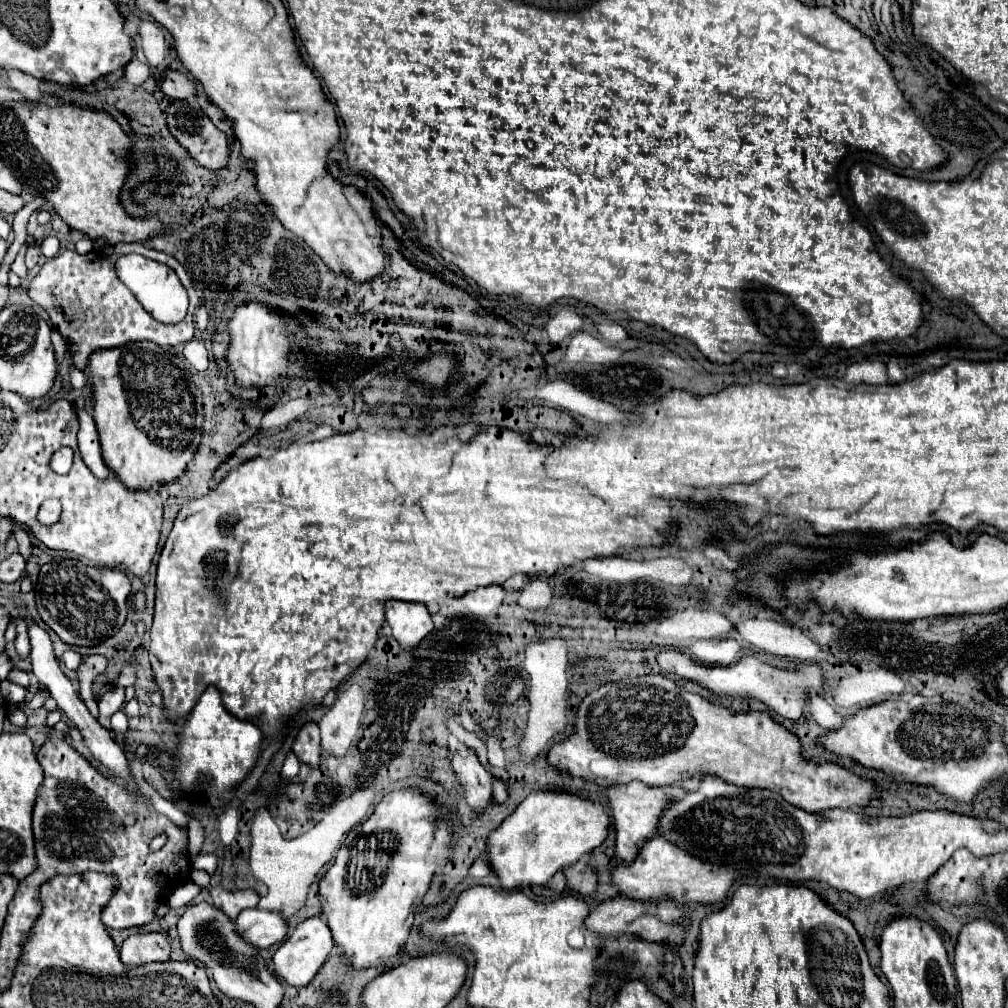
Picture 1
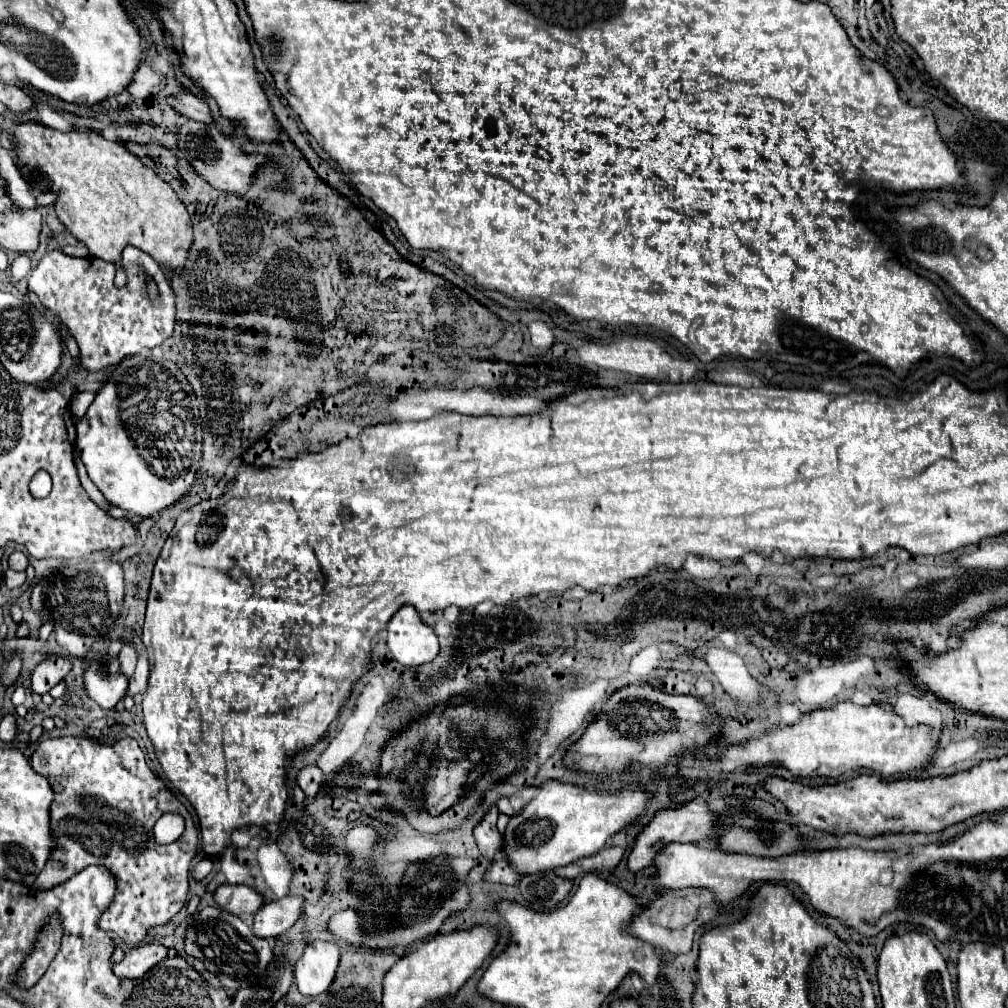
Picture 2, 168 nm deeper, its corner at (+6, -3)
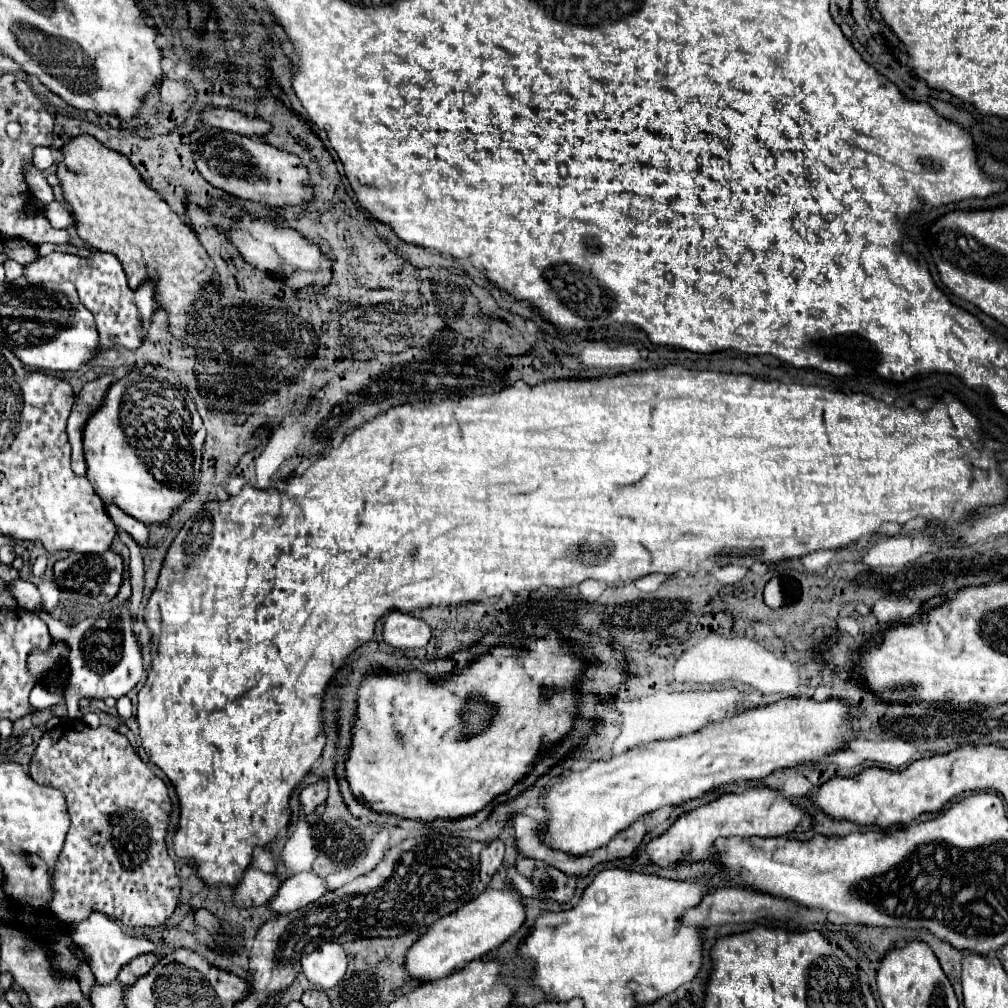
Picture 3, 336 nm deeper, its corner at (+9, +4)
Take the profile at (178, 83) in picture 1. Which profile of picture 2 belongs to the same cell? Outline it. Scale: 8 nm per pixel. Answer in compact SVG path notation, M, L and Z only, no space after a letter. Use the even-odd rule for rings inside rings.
M181 91L177 95L171 95L171 97L167 97L167 101L171 103L171 107L177 113L185 115L187 119L195 119L195 121L201 121L201 123L213 121L209 107L201 99L197 99L195 95L191 95L189 91Z

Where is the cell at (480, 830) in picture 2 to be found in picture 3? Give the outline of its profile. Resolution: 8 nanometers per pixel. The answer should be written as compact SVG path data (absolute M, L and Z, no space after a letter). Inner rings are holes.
M492 840L480 856L480 880L488 886L492 876L498 872L502 866L502 856L504 856L504 844L502 840Z

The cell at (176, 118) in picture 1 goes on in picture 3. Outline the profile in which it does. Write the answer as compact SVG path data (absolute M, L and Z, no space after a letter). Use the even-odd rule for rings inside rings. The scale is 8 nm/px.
M200 126L190 134L190 148L194 152L200 174L216 188L230 196L262 202L270 208L304 206L314 198L308 168L296 154L278 150L262 140L232 134L212 126Z

